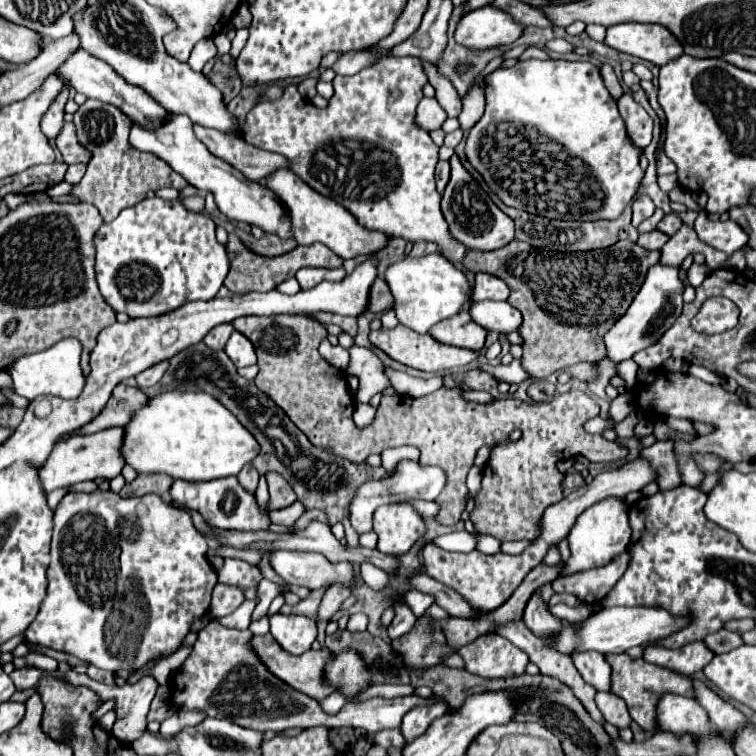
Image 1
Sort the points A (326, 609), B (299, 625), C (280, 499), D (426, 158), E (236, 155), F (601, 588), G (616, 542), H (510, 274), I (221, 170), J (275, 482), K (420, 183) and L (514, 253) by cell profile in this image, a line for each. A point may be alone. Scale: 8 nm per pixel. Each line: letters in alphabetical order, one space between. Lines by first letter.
A
B
C J
D K
E
F
G
H L
I

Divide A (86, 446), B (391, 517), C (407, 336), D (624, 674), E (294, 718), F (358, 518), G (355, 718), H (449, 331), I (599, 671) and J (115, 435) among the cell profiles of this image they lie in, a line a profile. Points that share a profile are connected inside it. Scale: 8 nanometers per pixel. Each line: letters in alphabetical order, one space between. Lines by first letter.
A J
B
C
D
E G
F
H
I

